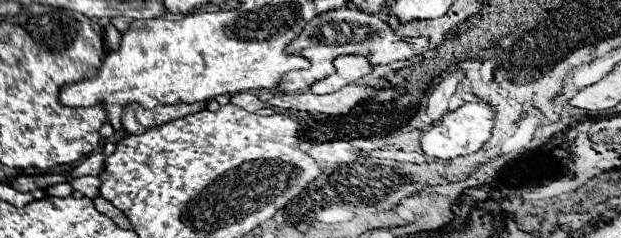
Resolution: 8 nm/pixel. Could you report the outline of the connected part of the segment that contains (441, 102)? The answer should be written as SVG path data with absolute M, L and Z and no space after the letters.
M456 66L454 70L446 72L444 76L440 76L430 92L430 102L428 102L428 116L432 118L432 122L438 122L444 112L448 110L448 102L452 100L452 96L456 94L456 88L458 88L458 82L462 78L464 70L460 66Z

